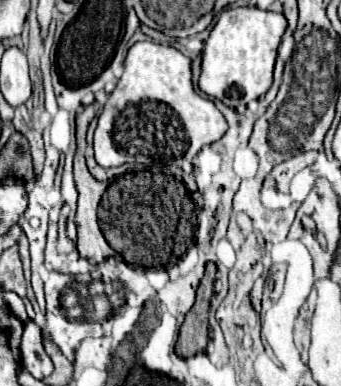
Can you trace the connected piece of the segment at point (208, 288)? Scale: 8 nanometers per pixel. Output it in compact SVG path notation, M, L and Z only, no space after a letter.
M208 262L206 264L206 274L200 282L200 288L196 292L196 302L192 310L186 314L184 324L180 328L180 338L178 338L178 354L182 358L194 356L198 350L204 350L208 342L208 328L202 328L202 322L208 322L208 306L210 306L210 296L214 292L214 274L216 274L216 264Z

